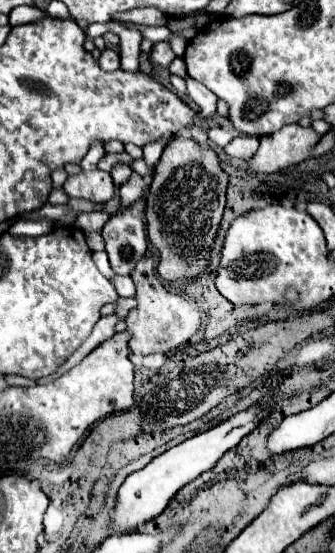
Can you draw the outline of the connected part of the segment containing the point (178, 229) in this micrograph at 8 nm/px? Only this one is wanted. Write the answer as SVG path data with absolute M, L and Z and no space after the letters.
M175 136L163 150L153 182L149 186L149 196L147 196L147 208L145 208L145 218L147 218L147 236L149 242L159 250L159 276L167 282L181 282L187 284L193 278L199 278L205 274L205 268L211 260L211 246L215 242L223 210L225 210L225 192L227 192L227 182L229 176L227 172L221 170L217 154L209 146L197 144L193 138L183 138Z

